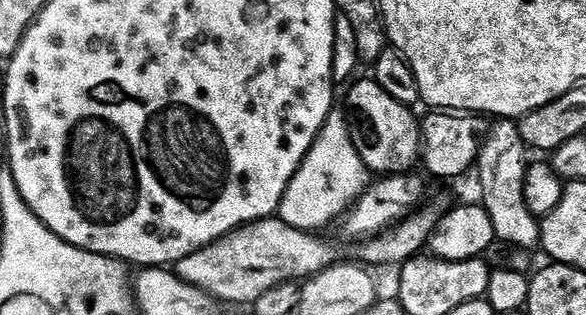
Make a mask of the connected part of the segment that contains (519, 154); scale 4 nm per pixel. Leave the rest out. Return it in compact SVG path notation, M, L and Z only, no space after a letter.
M499 119L493 125L482 144L475 166L481 187L480 202L491 216L494 238L498 242L536 250L540 244L540 222L526 206L524 194L526 171L532 164L533 151L522 138L521 128L514 120Z

